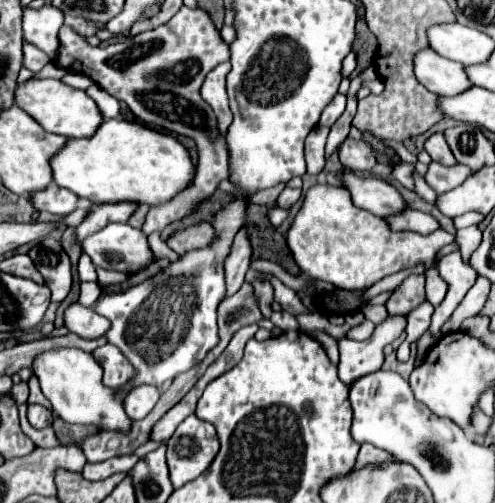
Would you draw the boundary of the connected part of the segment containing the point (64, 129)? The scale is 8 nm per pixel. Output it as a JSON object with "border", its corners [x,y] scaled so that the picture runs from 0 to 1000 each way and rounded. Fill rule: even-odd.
{"border":[[[61,155],[57,163],[32,175],[32,207],[53,219],[93,262],[109,262],[137,274],[182,274],[206,250],[210,231],[194,203],[170,183],[125,167],[121,159],[73,159]]]}

